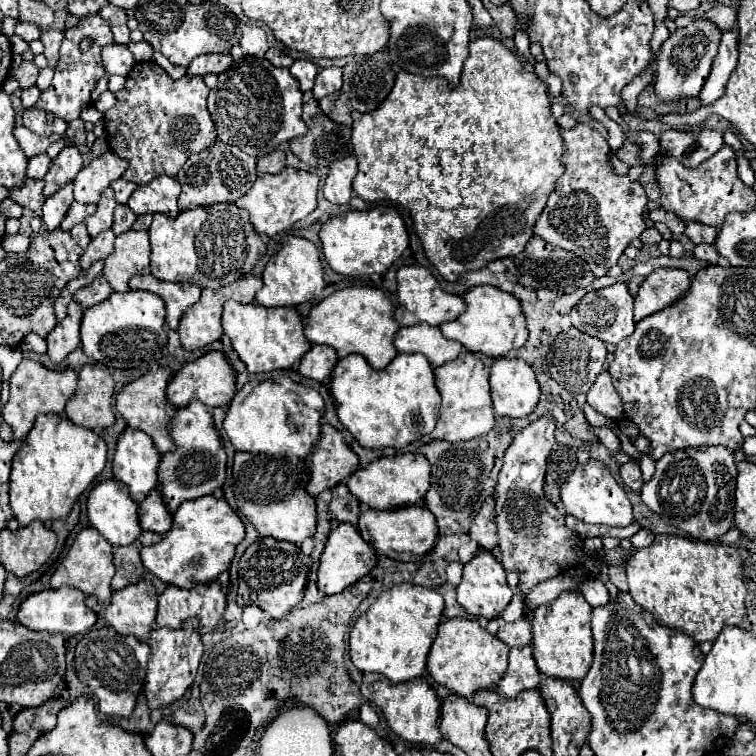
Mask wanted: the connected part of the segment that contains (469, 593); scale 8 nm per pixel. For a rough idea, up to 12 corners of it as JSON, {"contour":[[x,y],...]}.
{"contour":[[479,549],[463,567],[459,605],[499,617],[513,597],[501,561]]}

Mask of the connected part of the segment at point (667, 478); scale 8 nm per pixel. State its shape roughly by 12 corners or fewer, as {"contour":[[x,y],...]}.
{"contour":[[723,445],[657,461],[641,501],[715,541],[733,523],[735,455]]}

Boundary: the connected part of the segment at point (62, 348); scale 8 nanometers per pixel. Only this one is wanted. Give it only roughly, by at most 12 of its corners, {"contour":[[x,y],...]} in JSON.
{"contour":[[71,301],[47,335],[47,355],[61,363],[79,347],[83,307]]}

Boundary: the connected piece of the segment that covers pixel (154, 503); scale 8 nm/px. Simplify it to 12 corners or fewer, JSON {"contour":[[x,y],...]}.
{"contour":[[153,489],[139,503],[143,531],[167,533],[171,513]]}

